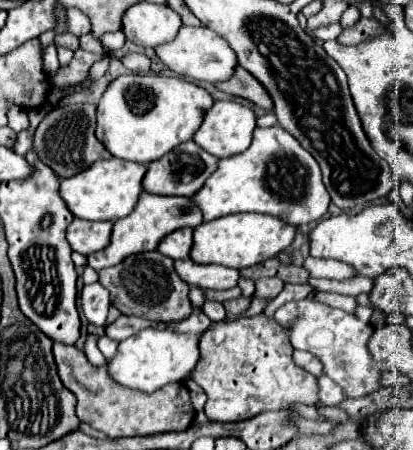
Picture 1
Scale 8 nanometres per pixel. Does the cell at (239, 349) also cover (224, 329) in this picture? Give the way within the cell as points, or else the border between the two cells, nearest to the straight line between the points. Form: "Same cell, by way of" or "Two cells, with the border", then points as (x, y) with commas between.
Same cell, by way of (240, 345)

